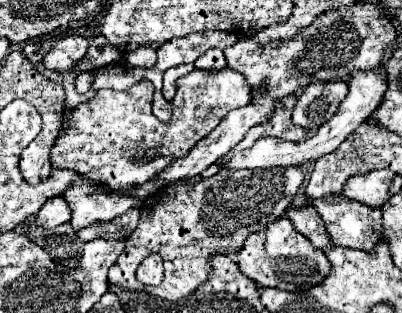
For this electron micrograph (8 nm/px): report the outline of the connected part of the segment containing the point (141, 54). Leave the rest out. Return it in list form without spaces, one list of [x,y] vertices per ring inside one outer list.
[[[138,48],[126,54],[126,62],[136,68],[152,68],[156,64],[156,52],[152,48]]]

